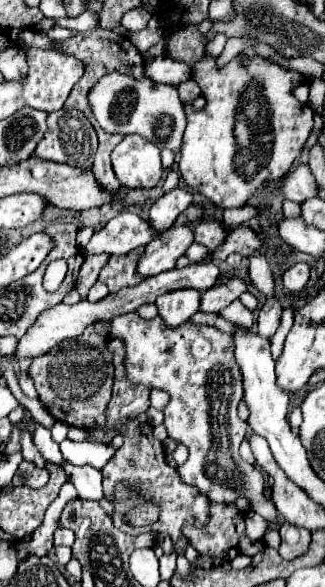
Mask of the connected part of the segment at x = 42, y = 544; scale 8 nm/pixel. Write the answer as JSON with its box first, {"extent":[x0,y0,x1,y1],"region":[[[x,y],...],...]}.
{"extent":[17,480,77,560],"region":[[[67,480],[67,482],[61,486],[59,496],[57,496],[57,498],[51,502],[51,506],[47,508],[47,514],[45,514],[43,524],[33,532],[31,544],[29,544],[25,550],[17,550],[19,560],[25,558],[25,556],[29,556],[29,554],[45,556],[45,554],[53,548],[53,534],[55,534],[55,530],[59,528],[59,516],[61,516],[65,504],[71,500],[71,494],[77,494],[77,490],[75,490],[75,486]]]}

